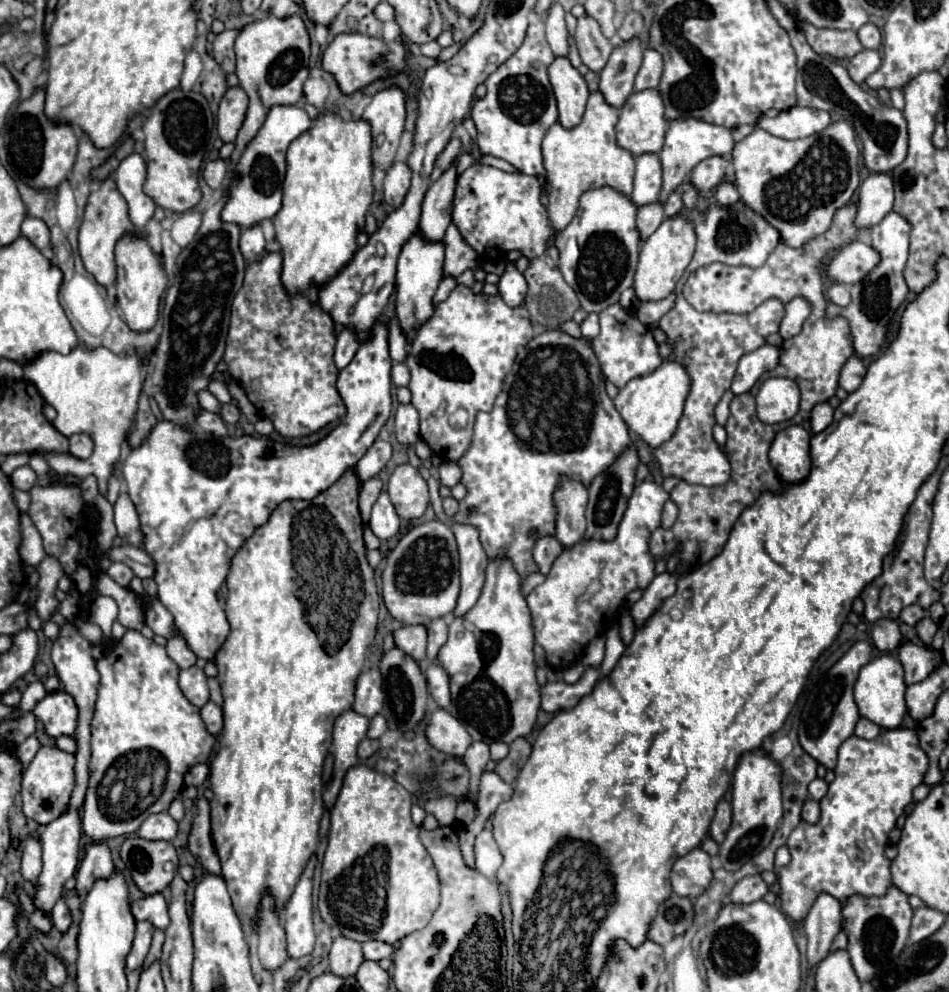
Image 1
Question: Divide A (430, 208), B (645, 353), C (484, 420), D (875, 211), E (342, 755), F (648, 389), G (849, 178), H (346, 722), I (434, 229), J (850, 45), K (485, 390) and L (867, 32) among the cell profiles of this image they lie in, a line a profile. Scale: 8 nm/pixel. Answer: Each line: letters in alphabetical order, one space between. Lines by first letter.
A I
B
C
D
E H
F
G
J
K
L

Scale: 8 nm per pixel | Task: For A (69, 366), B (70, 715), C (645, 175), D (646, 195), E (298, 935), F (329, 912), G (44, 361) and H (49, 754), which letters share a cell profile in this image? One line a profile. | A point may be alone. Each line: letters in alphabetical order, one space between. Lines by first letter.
A G
B
C D
E
F
H

